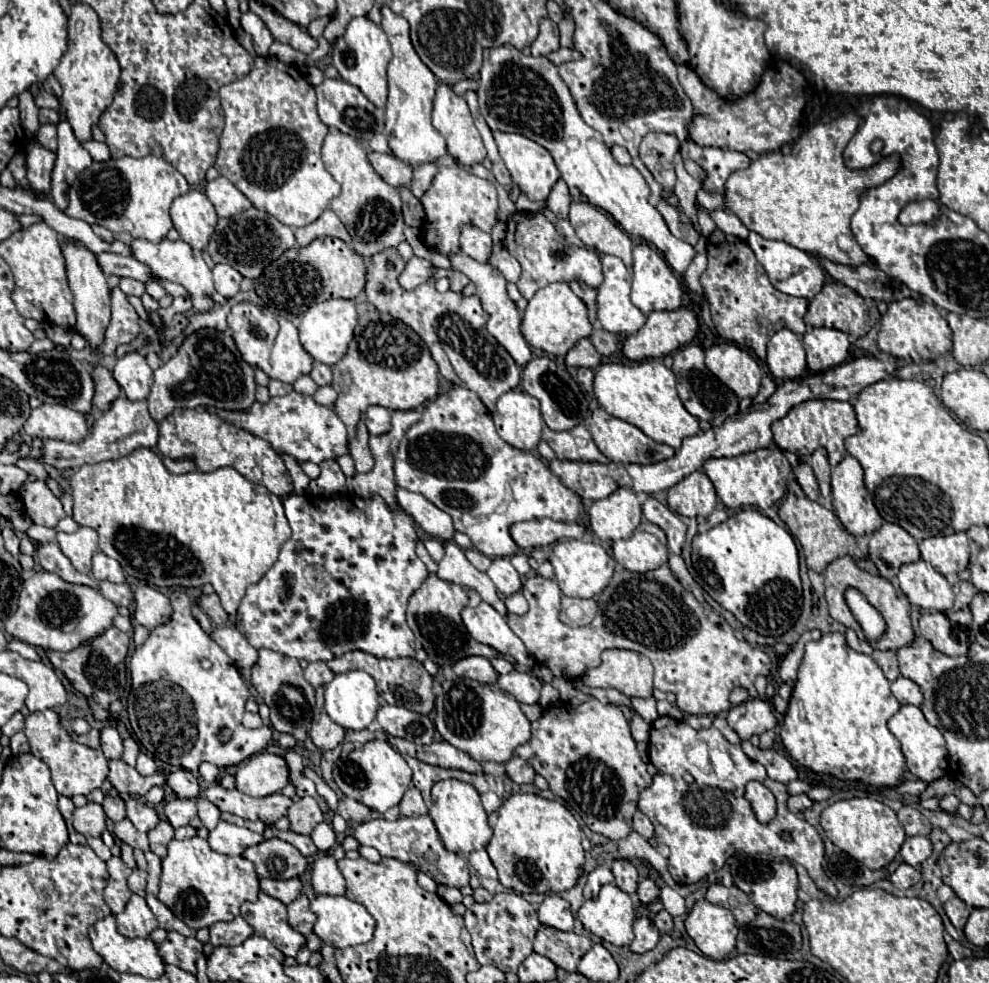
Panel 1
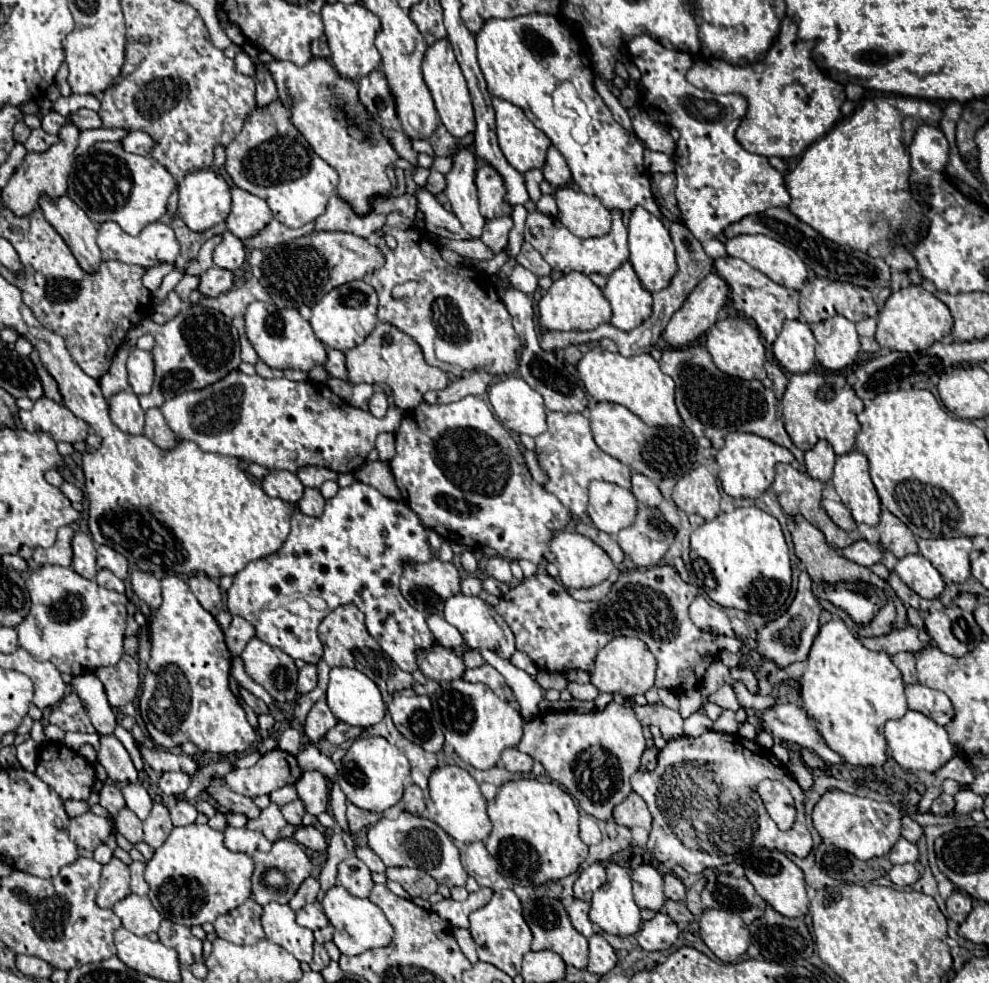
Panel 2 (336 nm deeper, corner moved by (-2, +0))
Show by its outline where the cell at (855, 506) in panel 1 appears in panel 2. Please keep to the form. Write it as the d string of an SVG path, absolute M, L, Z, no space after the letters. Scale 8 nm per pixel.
M851 451L837 457L831 483L839 493L843 505L851 511L855 523L879 523L881 501L869 477L869 463L863 453Z

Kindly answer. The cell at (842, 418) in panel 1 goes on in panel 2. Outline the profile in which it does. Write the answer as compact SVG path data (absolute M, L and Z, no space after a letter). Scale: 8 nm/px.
M791 375L781 403L785 429L797 449L809 451L820 439L829 441L837 455L845 455L855 447L855 435L859 433L857 415L863 411L863 401L853 393L843 375Z

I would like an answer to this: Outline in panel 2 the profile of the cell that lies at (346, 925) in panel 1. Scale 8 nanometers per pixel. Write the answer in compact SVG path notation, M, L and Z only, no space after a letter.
M335 885L325 893L321 905L323 905L323 911L325 911L329 923L335 927L333 943L337 945L337 949L343 955L359 955L359 953L363 953L367 949L385 947L385 945L391 943L393 927L389 925L383 911L375 903L371 903L369 899L353 897L341 885Z

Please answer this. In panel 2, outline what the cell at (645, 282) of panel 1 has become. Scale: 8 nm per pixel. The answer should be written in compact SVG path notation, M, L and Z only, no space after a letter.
M635 207L633 213L631 213L631 221L629 221L629 253L631 253L629 255L631 265L633 265L641 285L649 293L665 289L669 285L669 279L673 279L673 275L677 273L677 259L675 259L673 241L669 237L667 227L663 225L663 221L659 221L655 215L645 211L643 207Z

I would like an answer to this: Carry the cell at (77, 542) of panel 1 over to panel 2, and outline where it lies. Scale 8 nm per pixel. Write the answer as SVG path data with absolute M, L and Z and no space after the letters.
M77 531L73 537L73 569L85 579L95 579L95 543L87 533Z

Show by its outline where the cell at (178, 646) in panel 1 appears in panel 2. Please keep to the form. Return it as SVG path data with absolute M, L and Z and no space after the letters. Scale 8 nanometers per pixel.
M167 575L161 579L163 587L163 603L157 611L149 611L145 603L141 603L145 617L151 627L151 659L147 665L147 673L143 677L141 687L141 715L149 737L163 749L171 751L191 741L201 751L211 753L245 753L257 741L255 729L245 719L245 709L239 699L229 689L229 671L231 671L231 653L223 641L223 631L219 629L215 617L207 613L197 597L191 593L189 585L177 577Z

